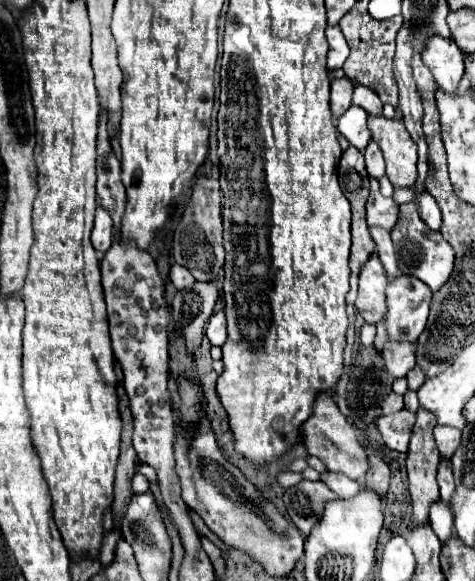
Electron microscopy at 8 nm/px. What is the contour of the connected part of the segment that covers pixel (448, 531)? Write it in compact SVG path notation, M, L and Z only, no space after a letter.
M442 500L434 502L434 506L430 508L430 526L432 526L434 534L440 538L442 544L444 544L444 542L454 534L452 510L450 510L448 506L444 506Z

